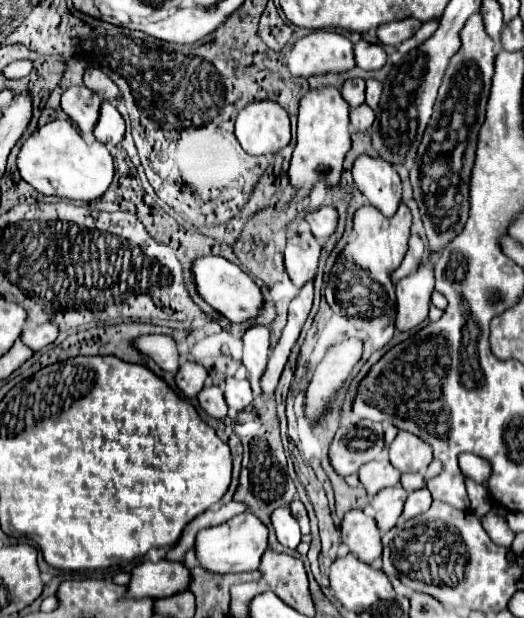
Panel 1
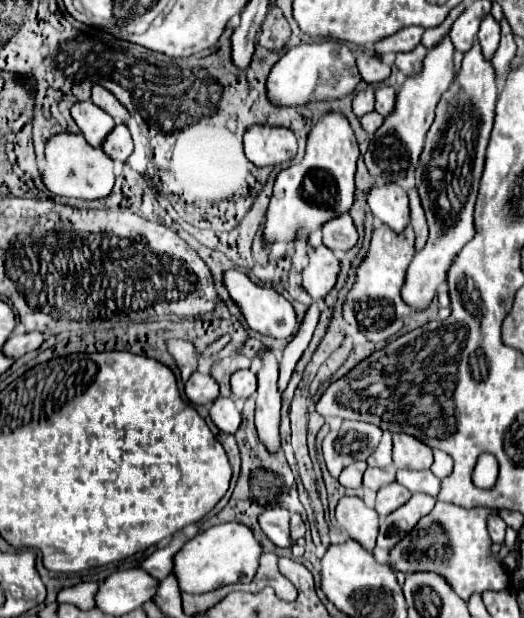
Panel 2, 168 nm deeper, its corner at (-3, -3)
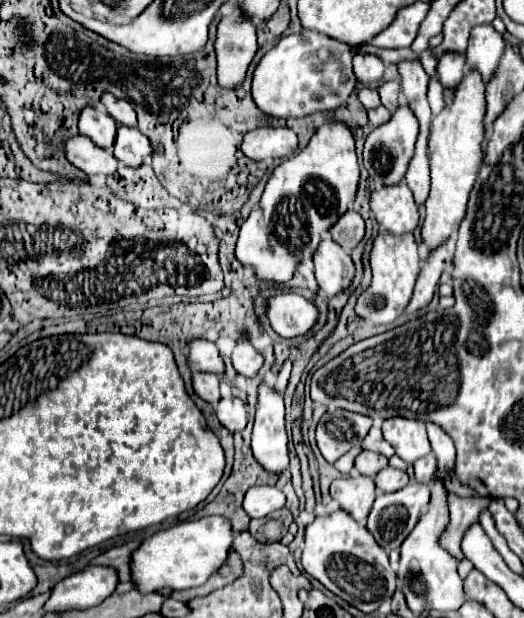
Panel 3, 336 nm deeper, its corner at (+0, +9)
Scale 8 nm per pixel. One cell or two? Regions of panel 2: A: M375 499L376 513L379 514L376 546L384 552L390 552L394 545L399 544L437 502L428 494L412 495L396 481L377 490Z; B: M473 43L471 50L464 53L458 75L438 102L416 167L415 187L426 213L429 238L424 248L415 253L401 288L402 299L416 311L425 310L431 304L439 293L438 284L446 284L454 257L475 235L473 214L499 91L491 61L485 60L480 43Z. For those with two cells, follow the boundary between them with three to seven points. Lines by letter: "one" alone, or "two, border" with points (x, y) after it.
A: two, border (412, 495), (394, 511), (379, 517)
B: one

